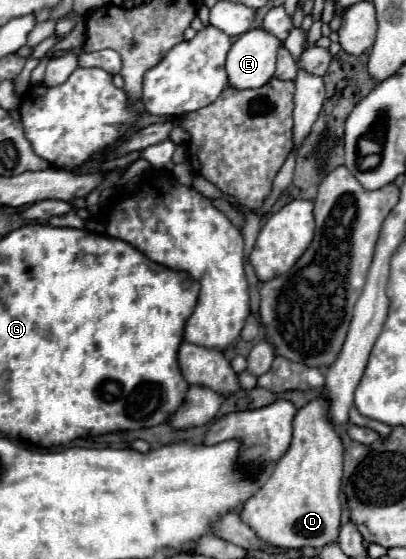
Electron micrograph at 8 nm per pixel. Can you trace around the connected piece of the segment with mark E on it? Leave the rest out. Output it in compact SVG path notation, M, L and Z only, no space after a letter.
M264 28L244 32L228 52L230 86L240 90L264 86L274 76L280 46L282 42Z

